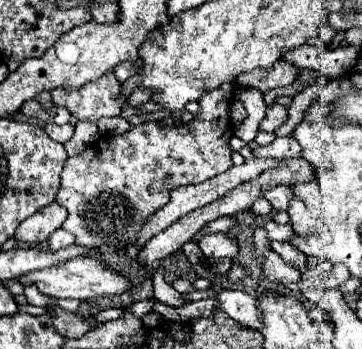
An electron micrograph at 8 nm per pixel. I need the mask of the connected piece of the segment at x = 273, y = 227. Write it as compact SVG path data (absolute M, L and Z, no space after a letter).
M268 221L268 223L264 225L264 229L266 229L268 241L280 239L280 237L292 237L292 235L294 235L294 231L292 231L290 225L278 225L278 223L274 223L274 221Z

